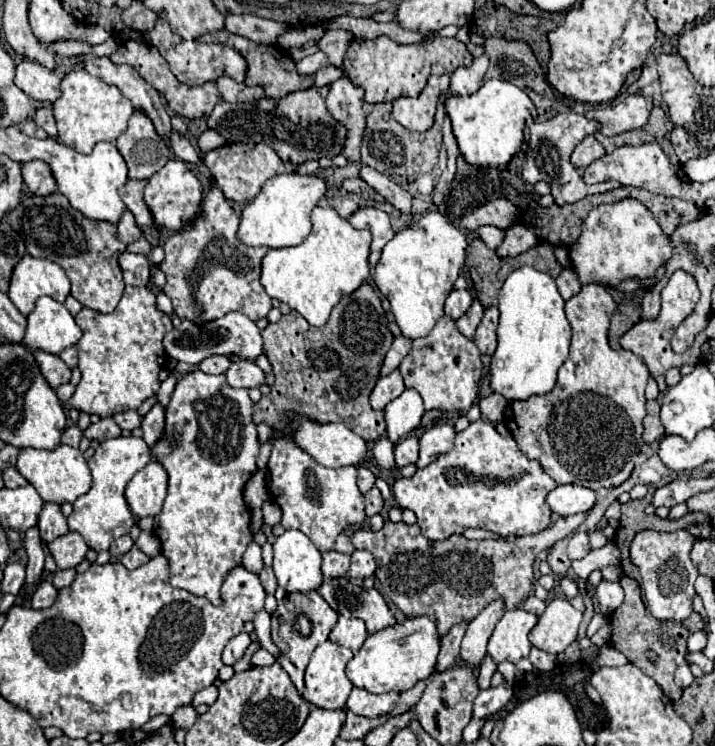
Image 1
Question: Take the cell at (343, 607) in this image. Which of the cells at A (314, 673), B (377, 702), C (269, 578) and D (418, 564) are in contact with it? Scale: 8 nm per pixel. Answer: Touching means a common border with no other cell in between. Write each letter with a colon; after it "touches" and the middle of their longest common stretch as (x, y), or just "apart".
A: apart
B: apart
C: apart
D: touches (382, 594)

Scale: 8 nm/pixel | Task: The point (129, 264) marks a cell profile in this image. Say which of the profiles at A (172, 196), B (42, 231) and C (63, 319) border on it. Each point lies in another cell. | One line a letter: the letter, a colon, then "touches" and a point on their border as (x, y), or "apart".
A: apart
B: touches (121, 268)
C: apart

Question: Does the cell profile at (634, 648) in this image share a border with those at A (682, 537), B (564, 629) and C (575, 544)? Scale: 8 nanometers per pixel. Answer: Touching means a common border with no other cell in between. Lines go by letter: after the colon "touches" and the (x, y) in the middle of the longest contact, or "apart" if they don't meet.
A: touches (651, 613)
B: apart
C: apart

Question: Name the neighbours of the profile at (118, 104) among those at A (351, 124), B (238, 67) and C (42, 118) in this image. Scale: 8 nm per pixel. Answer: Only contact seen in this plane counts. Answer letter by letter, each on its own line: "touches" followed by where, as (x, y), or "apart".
A: apart
B: apart
C: touches (55, 121)

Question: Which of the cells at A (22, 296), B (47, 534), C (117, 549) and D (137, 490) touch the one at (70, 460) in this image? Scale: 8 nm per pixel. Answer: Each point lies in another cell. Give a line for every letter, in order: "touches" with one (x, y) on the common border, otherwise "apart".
A: apart
B: touches (53, 502)
C: apart
D: apart

